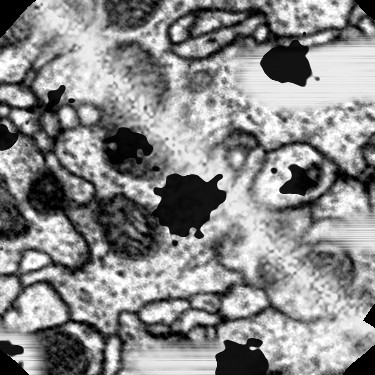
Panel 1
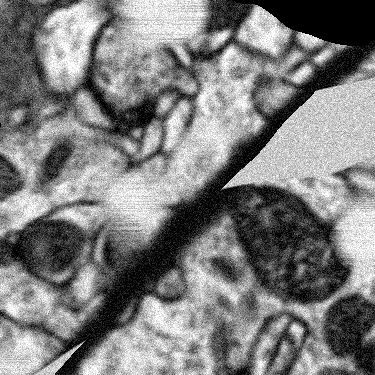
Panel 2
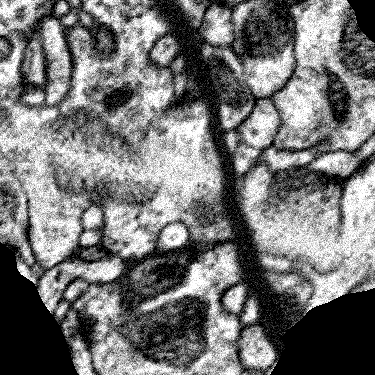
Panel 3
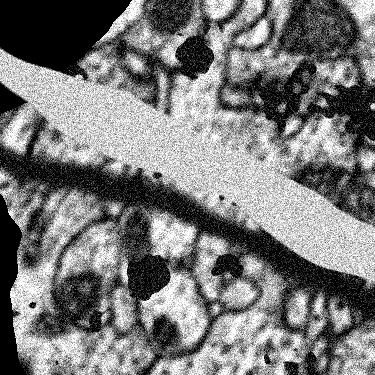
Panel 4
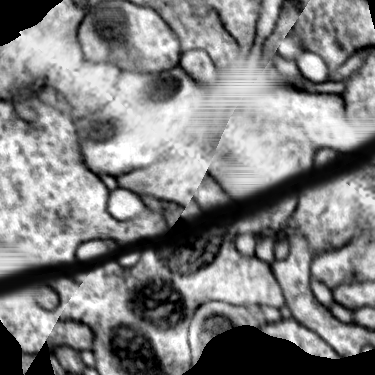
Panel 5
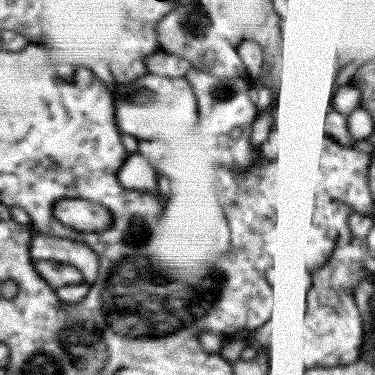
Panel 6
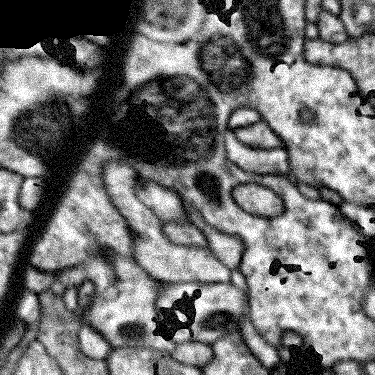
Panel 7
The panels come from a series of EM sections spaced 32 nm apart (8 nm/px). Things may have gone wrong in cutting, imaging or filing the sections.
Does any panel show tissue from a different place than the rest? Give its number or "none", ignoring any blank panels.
none

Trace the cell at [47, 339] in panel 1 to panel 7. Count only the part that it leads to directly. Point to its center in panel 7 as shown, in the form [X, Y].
[2, 268]

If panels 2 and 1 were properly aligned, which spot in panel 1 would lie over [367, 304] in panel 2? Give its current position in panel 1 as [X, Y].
[105, 10]

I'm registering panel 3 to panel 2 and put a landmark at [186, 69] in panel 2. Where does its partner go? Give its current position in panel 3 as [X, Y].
[265, 254]

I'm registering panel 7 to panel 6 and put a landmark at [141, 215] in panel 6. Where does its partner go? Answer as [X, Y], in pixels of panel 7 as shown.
[214, 206]

